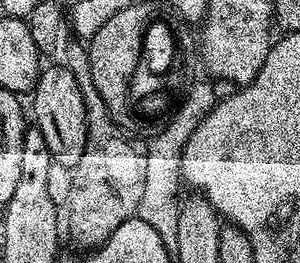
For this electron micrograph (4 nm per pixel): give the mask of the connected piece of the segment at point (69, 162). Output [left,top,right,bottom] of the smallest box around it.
[30,65,86,168]

